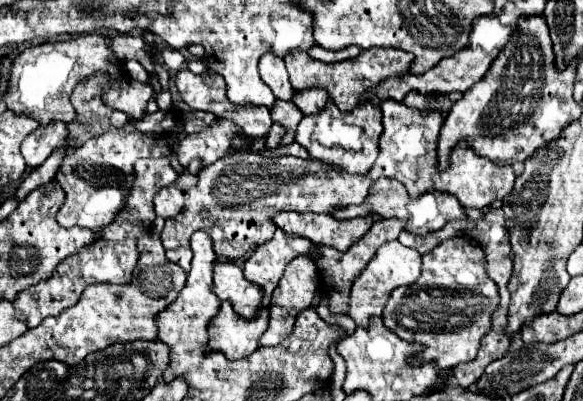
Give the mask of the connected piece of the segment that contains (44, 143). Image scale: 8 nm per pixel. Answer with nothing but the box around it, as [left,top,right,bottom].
[21,122,69,168]

